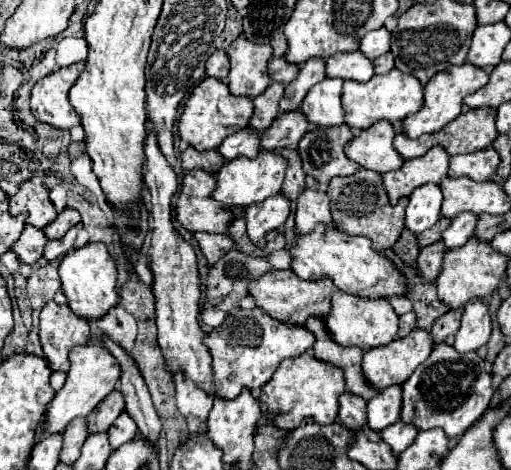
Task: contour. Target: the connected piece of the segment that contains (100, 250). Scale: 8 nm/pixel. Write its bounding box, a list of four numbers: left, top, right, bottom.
[60,242,118,318]

